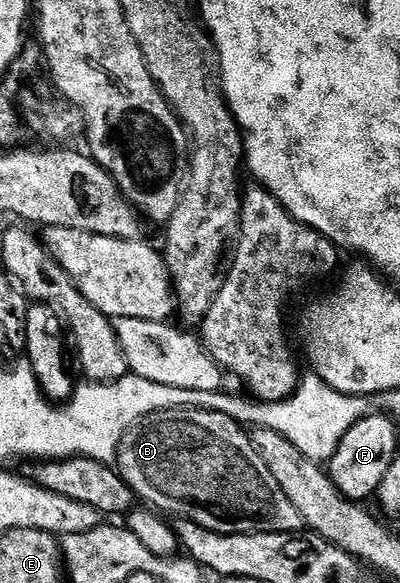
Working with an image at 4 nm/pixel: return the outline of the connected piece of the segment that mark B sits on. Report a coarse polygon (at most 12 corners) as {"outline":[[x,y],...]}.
{"outline":[[159,410],[115,465],[149,507],[219,534],[302,516],[249,431]]}

